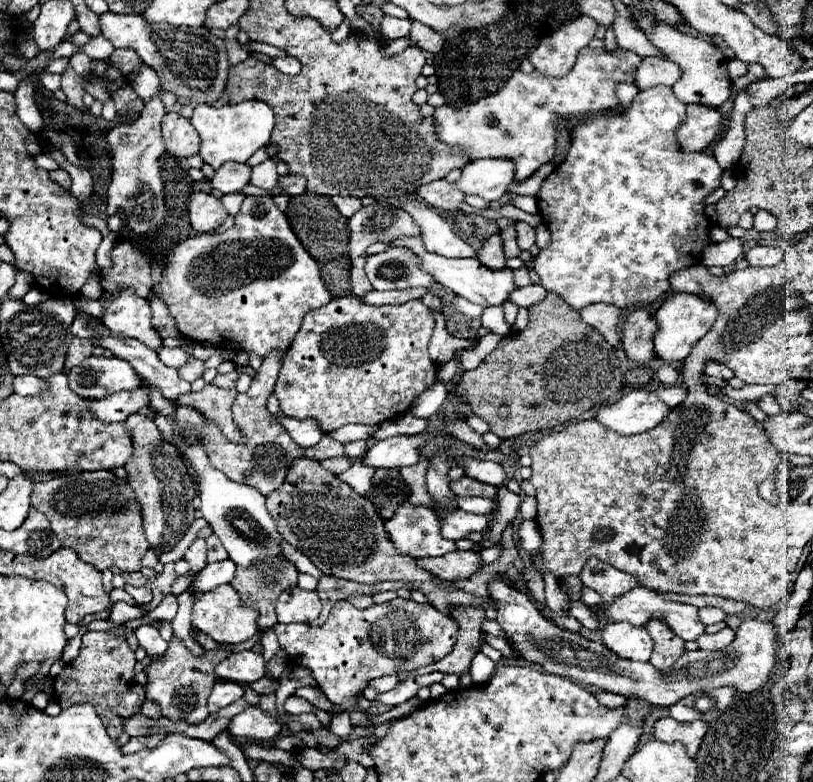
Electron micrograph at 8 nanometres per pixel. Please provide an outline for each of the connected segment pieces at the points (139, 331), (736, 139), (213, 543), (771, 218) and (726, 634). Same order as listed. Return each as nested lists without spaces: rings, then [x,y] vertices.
[[[123,289],[109,295],[103,293],[103,297],[107,297],[107,303],[101,321],[113,335],[121,333],[135,337],[155,351],[163,347],[159,333],[151,325],[151,307],[147,299],[137,297],[133,289]]]
[[[745,91],[737,93],[735,97],[735,107],[733,107],[733,113],[729,117],[729,125],[727,125],[727,131],[725,135],[717,141],[715,145],[715,159],[717,163],[729,171],[735,167],[735,163],[739,161],[739,155],[741,155],[741,149],[743,149],[743,143],[745,143],[745,133],[743,133],[743,119],[747,115],[747,111],[751,109],[751,103],[749,103],[749,95]]]
[[[211,535],[207,539],[207,561],[215,563],[215,561],[223,561],[223,559],[227,559],[227,551],[223,549],[217,535]]]
[[[757,211],[753,227],[757,231],[775,231],[777,223],[779,223],[779,219],[773,213],[769,213],[769,211]]]
[[[725,627],[725,629],[721,629],[721,631],[713,633],[713,635],[703,633],[703,635],[697,639],[697,645],[699,645],[699,649],[703,649],[703,651],[719,651],[719,649],[725,649],[725,647],[733,641],[733,637],[735,637],[735,633],[733,633],[729,627]]]

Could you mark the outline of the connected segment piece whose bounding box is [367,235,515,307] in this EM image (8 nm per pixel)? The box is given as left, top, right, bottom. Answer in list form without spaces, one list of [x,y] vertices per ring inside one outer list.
[[[399,237],[397,241],[393,243],[375,243],[371,247],[367,247],[367,253],[373,255],[373,253],[381,253],[385,251],[387,247],[403,247],[403,249],[409,249],[413,251],[413,255],[417,255],[419,263],[421,263],[421,269],[429,275],[433,275],[433,279],[445,287],[445,289],[451,289],[455,295],[459,297],[465,297],[469,299],[471,303],[477,303],[477,305],[483,305],[483,307],[489,307],[489,305],[501,305],[505,299],[507,299],[507,293],[511,289],[515,289],[515,283],[513,283],[513,271],[511,269],[501,269],[501,271],[491,271],[487,267],[483,267],[477,259],[445,259],[441,255],[435,255],[435,253],[429,253],[425,251],[423,243],[421,243],[421,237]]]

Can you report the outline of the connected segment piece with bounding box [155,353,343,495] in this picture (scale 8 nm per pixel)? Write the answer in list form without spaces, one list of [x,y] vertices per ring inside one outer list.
[[[271,353],[263,361],[265,363],[261,365],[257,375],[253,377],[251,387],[245,393],[237,395],[237,399],[233,403],[233,421],[239,427],[239,431],[243,433],[245,441],[239,441],[239,443],[229,441],[215,423],[207,421],[203,415],[193,411],[191,407],[177,407],[175,421],[165,419],[163,415],[155,415],[155,423],[161,429],[161,435],[179,449],[189,445],[191,439],[201,439],[201,443],[205,445],[205,449],[209,453],[209,459],[211,459],[213,467],[221,469],[229,479],[233,479],[237,483],[251,485],[251,487],[259,489],[259,493],[269,495],[271,491],[275,491],[285,481],[287,469],[289,469],[293,459],[309,457],[309,459],[323,461],[327,457],[343,455],[343,445],[339,441],[335,441],[333,437],[323,437],[315,447],[303,449],[291,439],[291,435],[283,429],[283,425],[267,411],[267,397],[273,393],[277,373],[279,373],[279,367],[281,367],[279,355]]]

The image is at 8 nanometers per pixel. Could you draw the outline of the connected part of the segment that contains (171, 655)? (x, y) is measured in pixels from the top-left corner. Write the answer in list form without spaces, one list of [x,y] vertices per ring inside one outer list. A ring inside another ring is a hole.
[[[173,637],[169,643],[169,649],[165,651],[165,657],[159,661],[153,661],[147,667],[147,683],[145,683],[145,695],[147,701],[159,705],[159,711],[163,717],[171,721],[187,721],[187,723],[201,723],[207,719],[209,709],[207,709],[207,697],[217,681],[215,667],[225,659],[229,651],[205,651],[203,657],[195,657],[189,653],[189,649],[183,645],[181,639]]]

